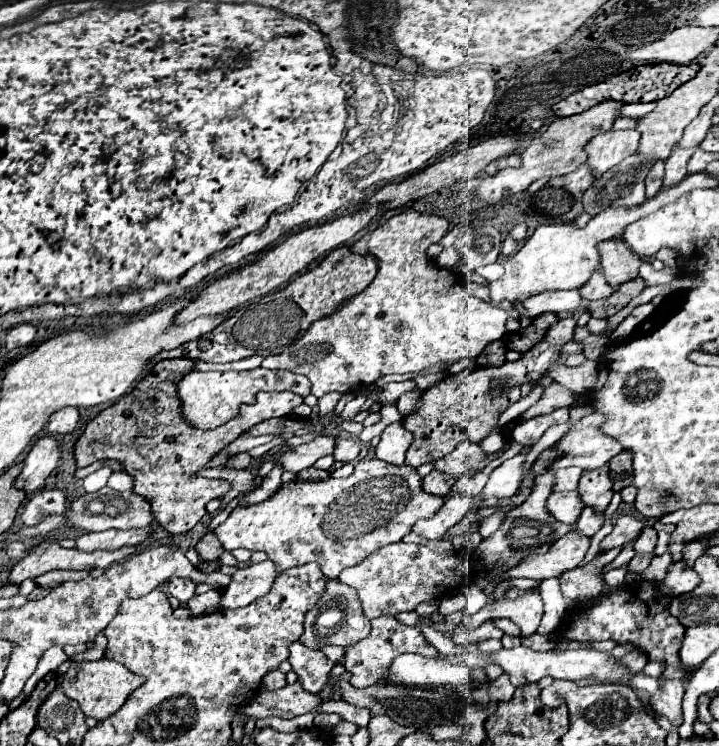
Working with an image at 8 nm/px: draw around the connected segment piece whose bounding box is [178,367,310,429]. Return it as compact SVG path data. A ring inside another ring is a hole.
M264 367L252 371L190 371L178 385L186 419L200 429L216 429L238 415L242 403L250 403L260 391L292 391L306 397L310 393L310 381L304 375L292 371L270 371Z

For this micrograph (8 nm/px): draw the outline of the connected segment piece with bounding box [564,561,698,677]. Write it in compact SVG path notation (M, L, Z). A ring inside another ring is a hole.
M682 561L672 563L668 569L668 575L662 583L654 585L648 581L638 581L638 583L626 583L608 595L596 597L588 609L582 609L574 615L570 625L564 629L564 637L572 641L602 641L602 639L614 639L616 643L626 643L632 641L642 649L650 661L664 661L668 669L662 673L662 677L686 677L682 663L678 661L678 645L682 645L684 637L684 627L680 625L678 619L674 619L668 613L668 607L662 607L658 599L662 593L670 595L682 595L688 593L698 585L698 575L686 567Z

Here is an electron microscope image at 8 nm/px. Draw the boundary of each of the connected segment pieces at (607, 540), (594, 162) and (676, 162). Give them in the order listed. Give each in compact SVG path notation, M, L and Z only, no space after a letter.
M622 515L622 517L618 519L618 523L614 525L612 533L606 535L606 537L600 541L598 551L608 551L608 549L612 549L612 547L622 547L624 543L636 539L642 529L644 529L642 521L638 521L638 519L634 519L634 517L628 517L628 515Z
M626 129L626 131L606 131L596 135L584 151L588 153L586 165L592 169L594 179L602 177L610 167L618 165L624 161L628 155L638 149L640 133L636 129Z
M692 147L692 149L676 149L676 151L670 155L670 159L666 161L664 187L676 185L676 181L682 181L682 177L688 175L686 163L688 163L688 159L692 157L692 153L694 153L696 149L698 149L698 147Z

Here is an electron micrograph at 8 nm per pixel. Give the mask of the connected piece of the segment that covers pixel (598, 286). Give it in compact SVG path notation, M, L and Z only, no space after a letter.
M596 269L596 271L592 273L590 281L580 287L580 291L582 291L582 297L584 297L586 301L596 301L596 299L606 299L606 297L610 297L614 289L612 289L610 283L606 281L604 273L602 273L600 269Z

